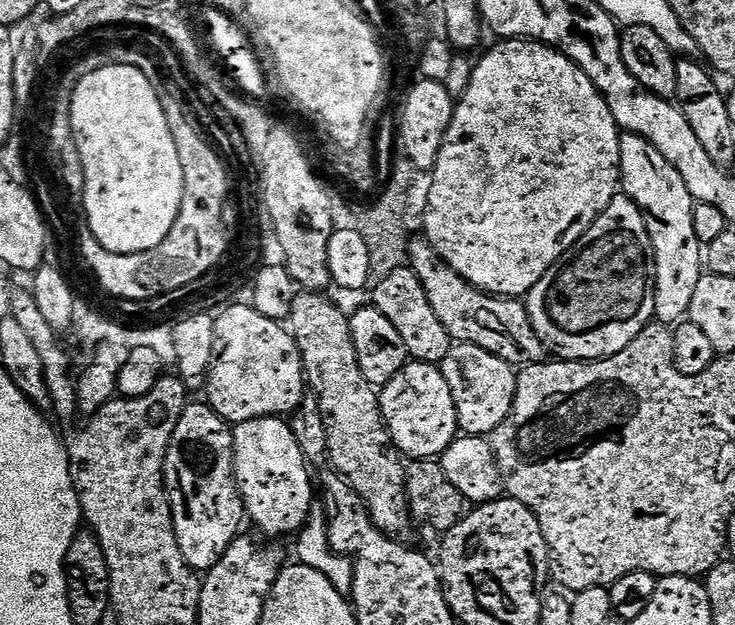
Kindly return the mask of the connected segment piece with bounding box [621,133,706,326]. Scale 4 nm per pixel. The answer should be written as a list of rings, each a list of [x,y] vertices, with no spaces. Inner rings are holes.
[[[625,133],[621,139],[621,183],[625,195],[643,209],[649,221],[656,250],[656,317],[666,326],[677,325],[690,311],[703,283],[706,250],[695,227],[696,201],[681,172],[644,136]]]

